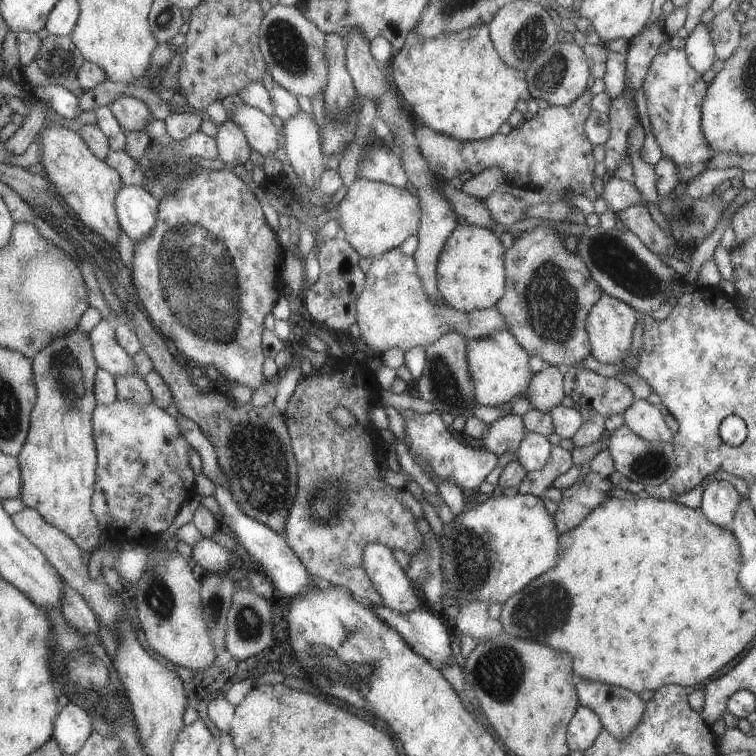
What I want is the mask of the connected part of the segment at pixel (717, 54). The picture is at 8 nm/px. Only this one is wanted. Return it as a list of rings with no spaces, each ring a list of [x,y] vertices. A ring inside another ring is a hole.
[[[727,7],[714,15],[706,25],[714,46],[714,57],[722,61],[728,59],[740,39],[740,24],[733,12]]]

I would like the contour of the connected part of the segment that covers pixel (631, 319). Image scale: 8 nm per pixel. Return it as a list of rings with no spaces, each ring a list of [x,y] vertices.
[[[602,294],[594,302],[586,317],[586,333],[590,341],[590,356],[598,363],[623,364],[631,354],[631,342],[635,342],[635,326],[639,326],[640,312],[612,296]]]

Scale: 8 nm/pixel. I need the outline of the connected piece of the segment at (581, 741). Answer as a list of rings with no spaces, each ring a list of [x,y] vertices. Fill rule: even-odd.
[[[579,705],[566,726],[566,742],[569,750],[583,752],[594,744],[595,738],[602,732],[602,729],[601,719],[598,715],[590,708]]]

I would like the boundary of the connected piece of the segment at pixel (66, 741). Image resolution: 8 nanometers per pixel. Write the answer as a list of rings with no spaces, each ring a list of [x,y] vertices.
[[[69,702],[56,718],[54,737],[64,753],[77,754],[94,733],[93,718],[77,704]]]

